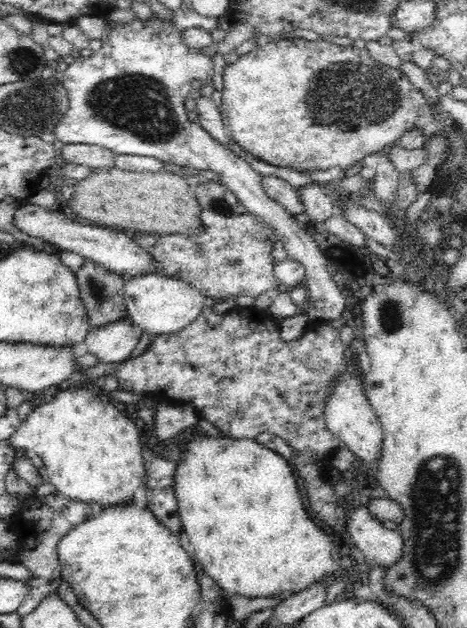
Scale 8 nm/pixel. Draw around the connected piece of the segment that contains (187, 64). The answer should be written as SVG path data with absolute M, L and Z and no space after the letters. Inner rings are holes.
M151 17L149 20L135 18L131 23L113 22L108 38L102 47L89 57L79 56L69 59L69 64L63 73L62 82L69 96L69 109L63 113L61 121L55 127L55 137L63 144L85 143L97 147L105 147L117 156L139 155L159 159L169 168L195 167L197 170L211 171L216 174L233 194L239 198L242 205L255 216L267 223L274 231L276 239L280 240L288 253L288 257L299 261L305 268L306 281L303 287L307 290L308 299L304 311L312 321L334 323L342 316L345 299L339 287L333 283L331 273L327 269L326 259L319 244L311 234L312 229L302 217L289 214L279 203L269 198L263 186L260 175L247 160L232 153L226 145L218 143L199 123L189 120L185 110L185 99L191 91L191 81L197 79L204 83L204 90L212 90L211 78L214 69L212 59L199 51L187 47L181 37L184 30L175 28L171 20L161 20Z

